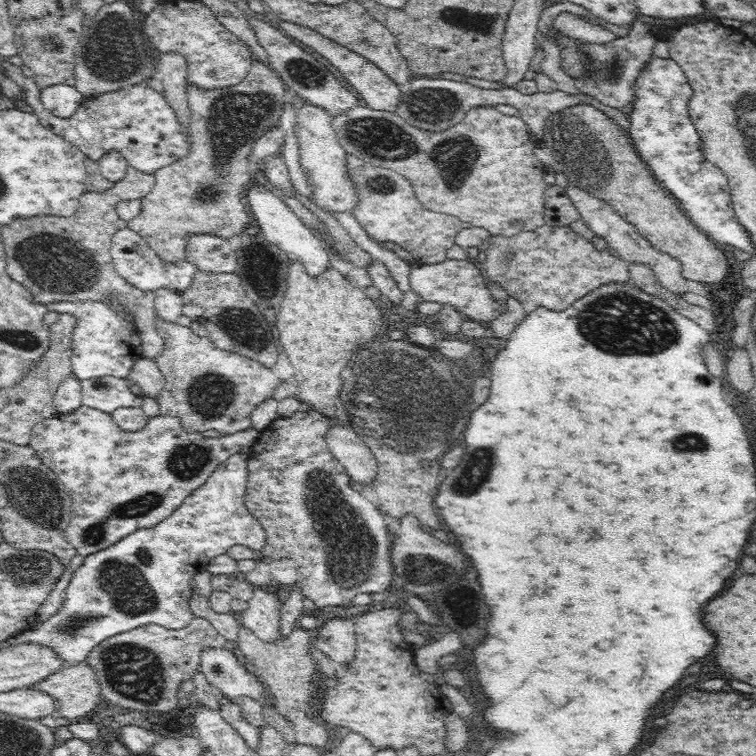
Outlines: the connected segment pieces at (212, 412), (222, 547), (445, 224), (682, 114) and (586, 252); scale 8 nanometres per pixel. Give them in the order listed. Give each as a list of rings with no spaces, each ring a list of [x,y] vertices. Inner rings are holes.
[[[158,316],[159,334],[164,339],[164,351],[154,361],[164,373],[164,388],[156,397],[159,414],[175,415],[188,431],[198,433],[217,430],[224,435],[252,427],[252,411],[265,400],[273,398],[281,379],[262,363],[220,349],[204,334],[165,321]]]
[[[241,451],[226,458],[214,469],[202,486],[193,490],[192,494],[184,498],[184,502],[172,511],[172,514],[162,518],[154,526],[137,527],[105,550],[86,556],[84,564],[71,575],[62,610],[48,618],[46,622],[42,622],[40,626],[28,627],[13,634],[6,641],[9,644],[22,642],[22,644],[54,646],[60,660],[65,664],[79,664],[86,661],[88,652],[104,638],[120,634],[132,627],[148,624],[159,625],[170,630],[188,627],[194,616],[189,607],[193,590],[186,582],[191,574],[208,565],[212,558],[225,554],[232,546],[243,545],[259,552],[265,546],[265,530],[260,521],[247,509],[245,502],[248,454],[248,451]]]
[[[354,156],[348,157],[347,167],[358,187],[359,197],[359,206],[350,213],[374,240],[395,242],[404,250],[412,252],[415,263],[420,265],[446,260],[446,250],[455,244],[456,234],[466,226],[462,220],[423,206],[412,183],[398,171],[360,162]]]
[[[651,57],[635,82],[635,90],[627,132],[652,176],[662,180],[662,188],[680,200],[680,208],[688,212],[689,220],[712,240],[753,254],[748,236],[733,216],[724,173],[702,153],[701,140],[689,113],[693,88],[681,67],[671,58]]]
[[[540,226],[520,230],[512,236],[496,235],[488,240],[486,261],[481,265],[487,280],[497,283],[520,303],[534,300],[550,310],[564,310],[568,302],[588,294],[601,283],[631,282],[628,262],[610,252],[600,252],[594,243],[577,234],[571,227]]]

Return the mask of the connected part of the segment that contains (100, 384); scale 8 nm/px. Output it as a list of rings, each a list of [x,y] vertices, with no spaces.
[[[116,377],[84,378],[81,385],[82,405],[112,413],[120,406],[137,406],[139,399],[130,387],[128,381]]]

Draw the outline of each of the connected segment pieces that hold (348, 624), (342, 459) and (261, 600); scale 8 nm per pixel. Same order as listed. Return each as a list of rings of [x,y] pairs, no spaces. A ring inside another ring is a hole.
[[[348,614],[341,617],[322,621],[322,627],[313,644],[329,656],[330,660],[346,666],[354,657],[357,650],[354,626]]]
[[[332,426],[325,437],[328,448],[332,450],[334,458],[346,468],[348,476],[358,484],[372,485],[378,472],[378,465],[374,455],[358,440],[356,432],[344,426]]]
[[[254,589],[247,601],[248,609],[237,615],[242,627],[248,628],[264,642],[271,643],[281,638],[281,602],[272,589]]]

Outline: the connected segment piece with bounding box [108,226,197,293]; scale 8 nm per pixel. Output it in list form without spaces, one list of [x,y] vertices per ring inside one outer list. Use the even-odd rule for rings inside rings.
[[[128,226],[116,230],[110,238],[108,246],[109,256],[112,257],[113,268],[116,272],[128,281],[128,284],[143,291],[154,291],[158,288],[168,288],[173,292],[186,290],[193,281],[197,266],[192,264],[190,259],[177,259],[168,262],[167,259],[160,258],[150,245],[138,233]]]

